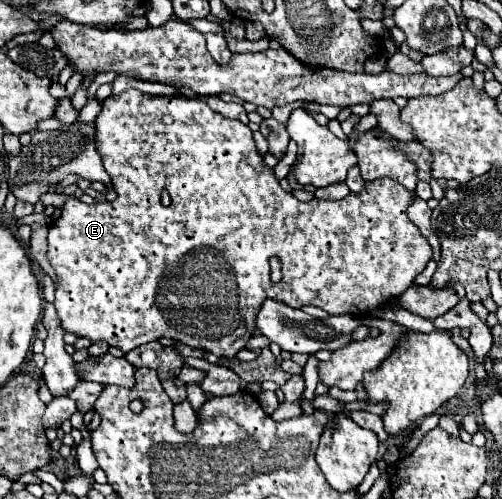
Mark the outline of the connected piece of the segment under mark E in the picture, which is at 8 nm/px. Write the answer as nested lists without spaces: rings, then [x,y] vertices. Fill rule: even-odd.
[[[125,90],[121,94],[111,94],[107,100],[103,100],[103,110],[95,120],[95,128],[97,128],[97,150],[103,158],[105,170],[111,176],[111,184],[117,192],[117,198],[113,202],[101,202],[101,204],[83,204],[77,198],[69,198],[61,210],[61,218],[57,218],[49,226],[49,260],[59,276],[55,288],[55,310],[61,318],[61,328],[75,336],[89,338],[91,342],[105,340],[109,346],[117,346],[123,352],[129,352],[133,348],[139,348],[143,344],[167,336],[191,348],[199,348],[215,356],[233,358],[239,350],[247,346],[247,340],[253,336],[257,308],[261,308],[265,298],[285,302],[293,308],[311,304],[323,308],[327,314],[355,314],[357,308],[357,316],[365,316],[369,308],[381,306],[401,296],[401,292],[405,292],[413,284],[415,276],[421,274],[431,260],[429,242],[407,216],[407,208],[413,202],[413,196],[417,196],[417,192],[409,192],[405,186],[395,184],[395,180],[385,178],[385,180],[367,182],[363,192],[359,194],[349,192],[343,200],[315,198],[311,202],[299,202],[291,192],[285,192],[281,188],[273,168],[265,166],[249,126],[245,126],[239,120],[231,120],[213,112],[209,104],[201,98],[181,98],[181,96],[169,98],[169,96],[143,94],[139,90]],[[163,190],[167,190],[171,196],[171,204],[167,208],[161,204]],[[271,256],[279,256],[283,264],[283,280],[277,284],[271,282],[269,278]]]

